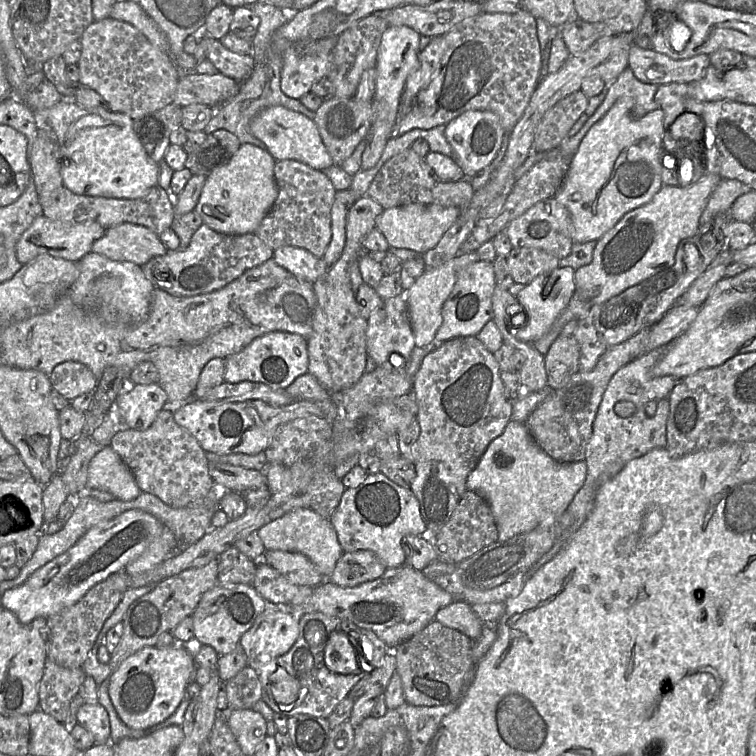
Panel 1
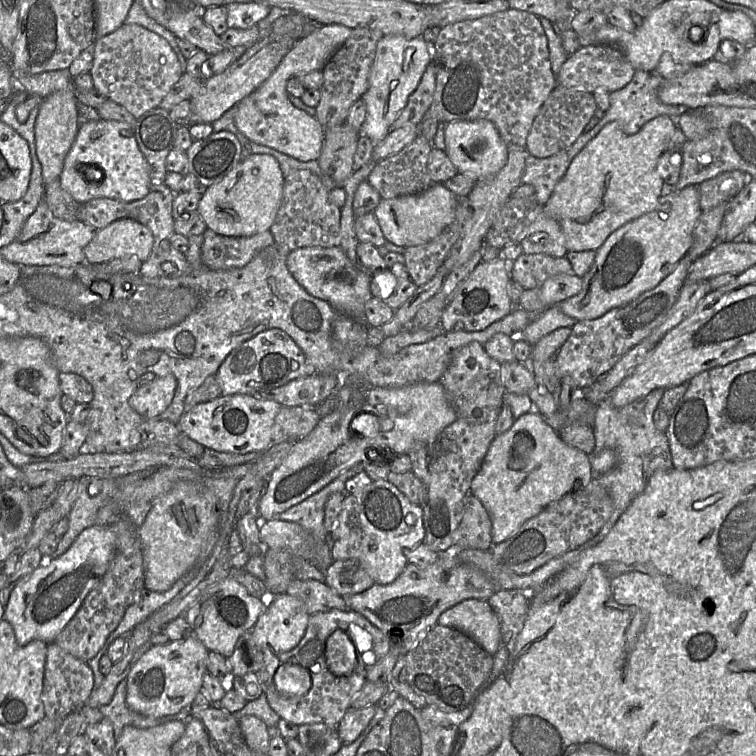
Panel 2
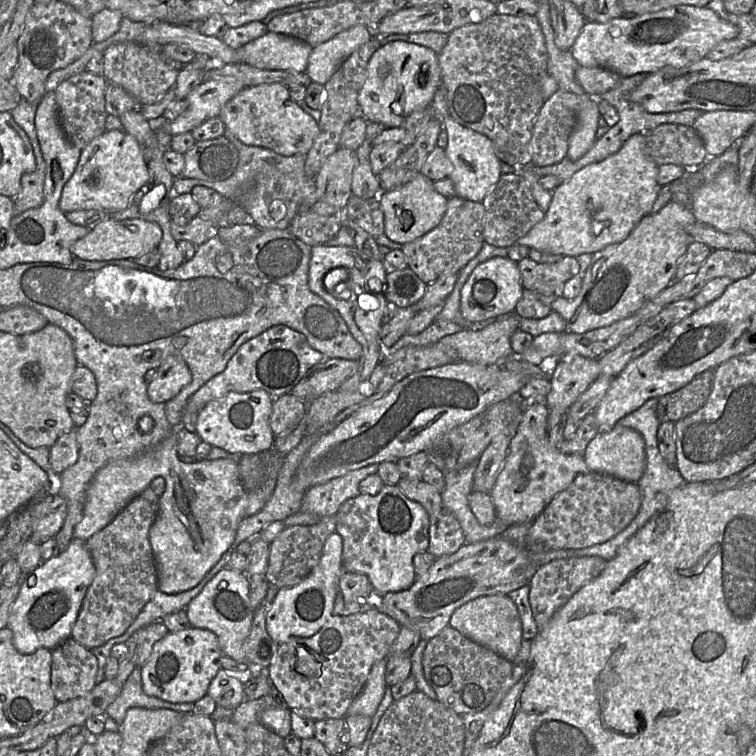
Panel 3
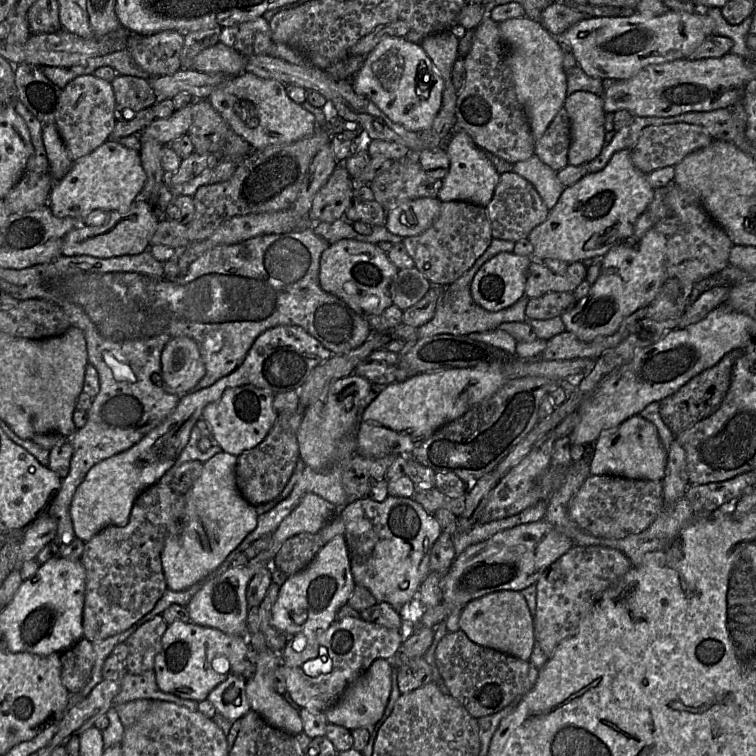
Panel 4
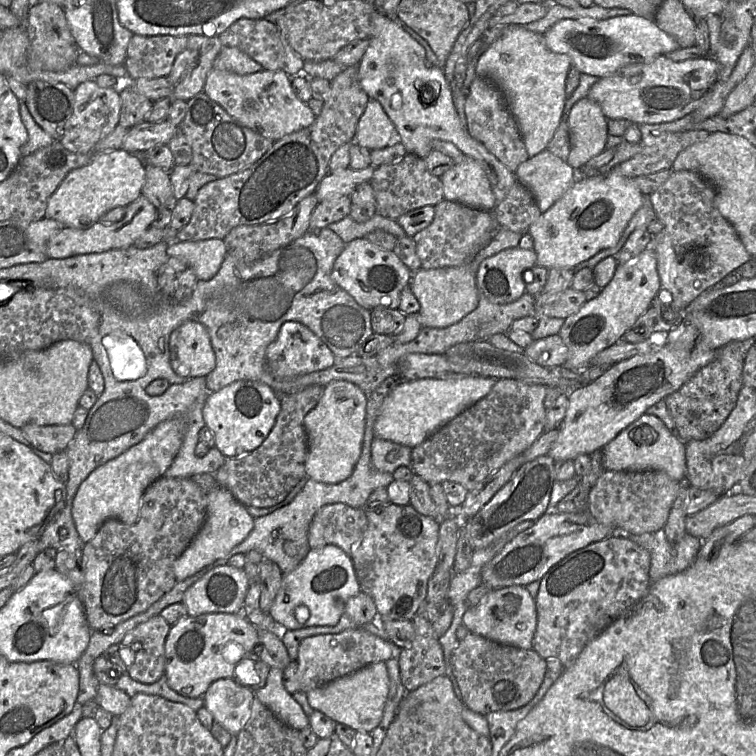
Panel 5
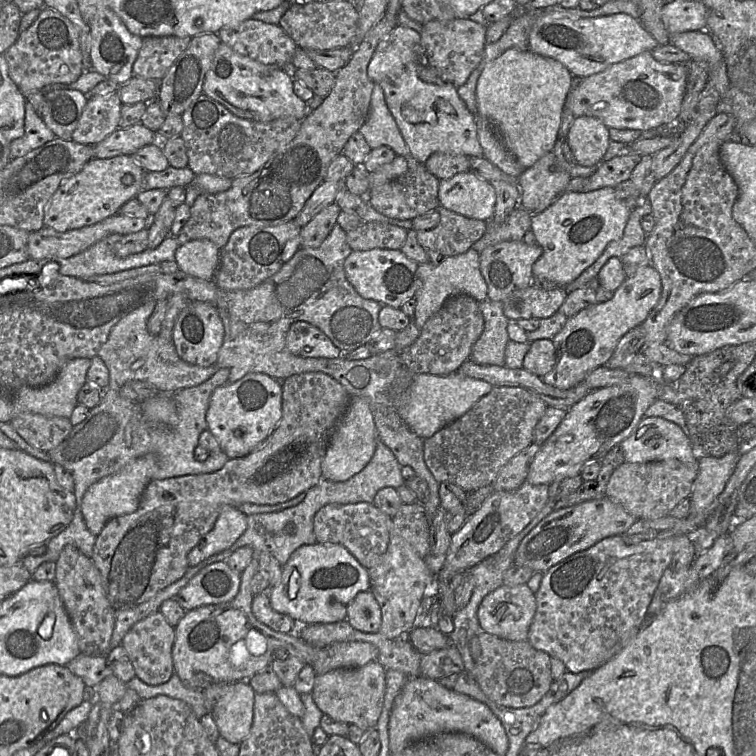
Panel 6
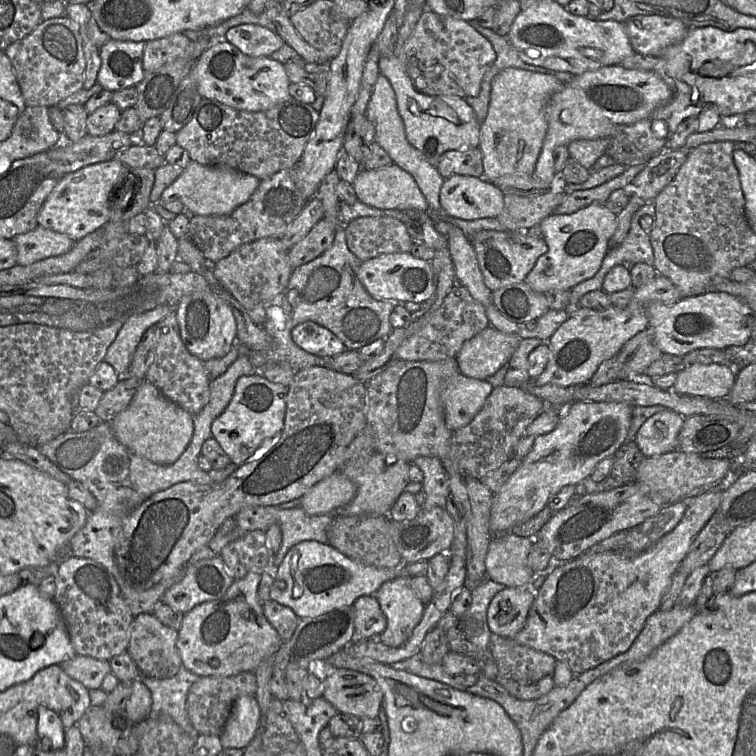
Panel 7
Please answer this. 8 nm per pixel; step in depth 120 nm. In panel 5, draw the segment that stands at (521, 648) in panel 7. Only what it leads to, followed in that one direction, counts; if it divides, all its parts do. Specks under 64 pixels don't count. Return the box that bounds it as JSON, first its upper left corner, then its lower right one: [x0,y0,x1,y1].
[451,633,547,716]

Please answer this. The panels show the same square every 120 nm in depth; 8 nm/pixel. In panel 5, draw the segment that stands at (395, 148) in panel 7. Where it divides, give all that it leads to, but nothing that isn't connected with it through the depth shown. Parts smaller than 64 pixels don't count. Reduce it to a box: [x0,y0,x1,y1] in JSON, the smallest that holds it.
[353,99,401,149]

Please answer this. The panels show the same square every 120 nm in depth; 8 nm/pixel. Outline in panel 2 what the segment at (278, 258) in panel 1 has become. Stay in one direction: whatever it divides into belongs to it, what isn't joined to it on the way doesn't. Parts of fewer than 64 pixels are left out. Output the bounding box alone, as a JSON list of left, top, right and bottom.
[286,247,372,327]

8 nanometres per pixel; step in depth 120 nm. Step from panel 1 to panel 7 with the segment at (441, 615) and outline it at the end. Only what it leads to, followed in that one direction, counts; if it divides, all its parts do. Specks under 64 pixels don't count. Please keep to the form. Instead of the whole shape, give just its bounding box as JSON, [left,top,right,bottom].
[487,587,535,638]

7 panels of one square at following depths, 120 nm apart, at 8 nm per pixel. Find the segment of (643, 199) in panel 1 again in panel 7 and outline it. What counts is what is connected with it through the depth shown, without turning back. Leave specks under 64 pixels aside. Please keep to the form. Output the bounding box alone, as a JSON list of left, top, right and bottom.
[525,204,617,291]

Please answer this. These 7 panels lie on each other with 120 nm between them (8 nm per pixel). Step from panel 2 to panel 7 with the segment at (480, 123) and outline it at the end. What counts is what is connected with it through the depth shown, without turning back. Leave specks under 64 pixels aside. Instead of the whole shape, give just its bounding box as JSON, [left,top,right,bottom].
[440,175,505,220]

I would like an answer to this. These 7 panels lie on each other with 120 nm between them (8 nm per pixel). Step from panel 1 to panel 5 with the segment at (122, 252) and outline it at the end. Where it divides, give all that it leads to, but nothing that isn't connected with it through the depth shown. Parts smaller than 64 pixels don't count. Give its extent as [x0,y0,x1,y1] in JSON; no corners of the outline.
[46,195,157,259]

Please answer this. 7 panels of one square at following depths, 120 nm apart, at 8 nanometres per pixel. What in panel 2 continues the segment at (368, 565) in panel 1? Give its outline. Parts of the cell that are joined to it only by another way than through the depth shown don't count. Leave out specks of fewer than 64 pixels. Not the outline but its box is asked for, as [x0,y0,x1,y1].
[325,559,374,596]

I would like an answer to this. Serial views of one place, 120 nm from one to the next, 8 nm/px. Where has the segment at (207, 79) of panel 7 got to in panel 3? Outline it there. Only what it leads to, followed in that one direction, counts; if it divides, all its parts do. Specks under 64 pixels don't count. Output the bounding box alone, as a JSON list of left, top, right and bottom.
[219,83,319,156]

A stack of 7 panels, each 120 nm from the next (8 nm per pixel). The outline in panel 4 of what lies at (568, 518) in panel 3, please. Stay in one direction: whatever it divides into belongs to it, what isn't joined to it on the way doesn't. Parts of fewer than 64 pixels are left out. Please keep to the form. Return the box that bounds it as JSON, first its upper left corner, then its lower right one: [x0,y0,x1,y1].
[568,474,665,538]

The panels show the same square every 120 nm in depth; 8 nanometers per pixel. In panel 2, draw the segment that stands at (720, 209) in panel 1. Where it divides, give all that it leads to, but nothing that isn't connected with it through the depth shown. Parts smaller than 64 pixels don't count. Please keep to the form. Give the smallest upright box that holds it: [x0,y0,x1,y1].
[699,171,751,212]

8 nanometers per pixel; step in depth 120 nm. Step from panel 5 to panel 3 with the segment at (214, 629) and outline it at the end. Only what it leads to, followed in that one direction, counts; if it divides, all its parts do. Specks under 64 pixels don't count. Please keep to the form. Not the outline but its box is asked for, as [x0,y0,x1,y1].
[141,627,223,703]

